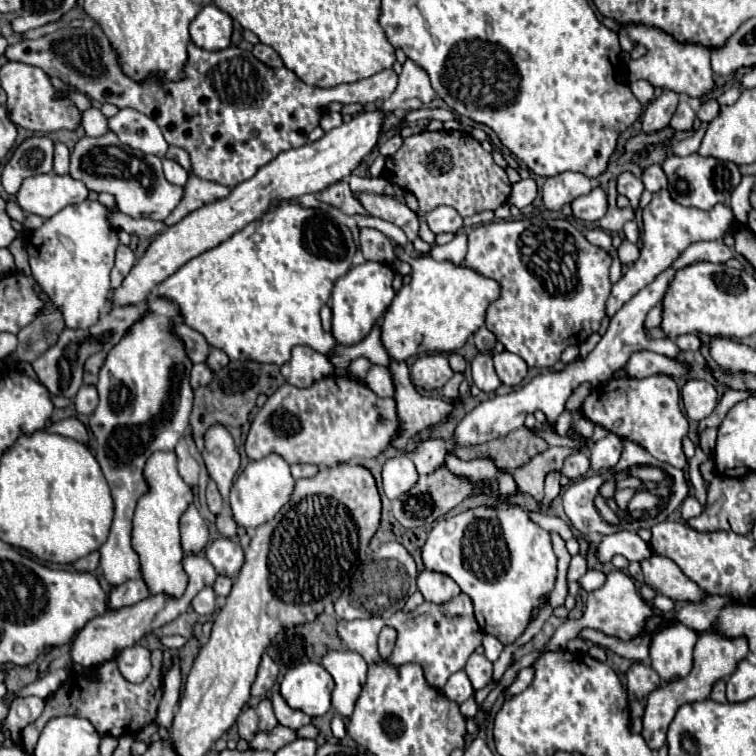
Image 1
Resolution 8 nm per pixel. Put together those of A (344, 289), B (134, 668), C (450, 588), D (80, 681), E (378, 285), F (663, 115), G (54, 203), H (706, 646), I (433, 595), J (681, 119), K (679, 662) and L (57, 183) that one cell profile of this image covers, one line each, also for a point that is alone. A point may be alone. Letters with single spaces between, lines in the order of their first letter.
A E
B
C I
D
F
G L
H
J
K

